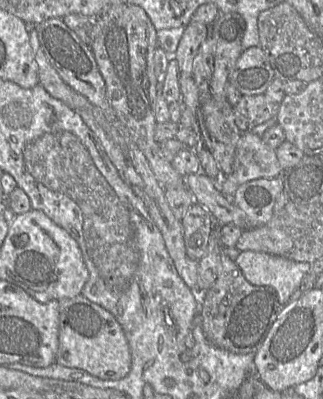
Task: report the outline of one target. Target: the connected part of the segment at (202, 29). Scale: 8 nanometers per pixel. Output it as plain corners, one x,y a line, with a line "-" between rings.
193,20
185,27
174,56
179,66
179,77
193,76
195,57
208,35
208,28
209,26

